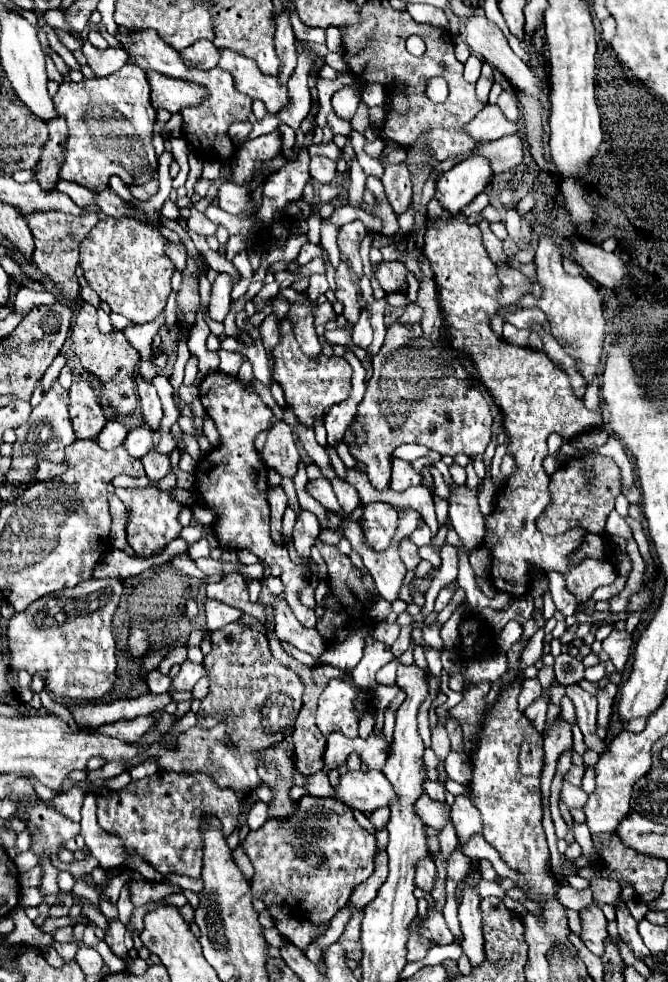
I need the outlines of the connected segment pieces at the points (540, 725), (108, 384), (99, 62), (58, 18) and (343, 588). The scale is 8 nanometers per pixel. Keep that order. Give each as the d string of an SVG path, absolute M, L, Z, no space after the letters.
M543 694L543 696L539 696L539 698L531 704L531 708L525 710L525 716L533 722L533 726L535 726L539 732L543 732L543 728L545 728L547 706L549 706L549 696Z
M83 304L81 314L77 316L75 328L71 330L71 338L73 338L73 346L75 346L75 354L81 360L83 368L87 372L91 372L93 376L99 378L99 382L103 382L103 390L107 390L105 394L105 402L107 406L119 406L119 410L127 410L133 412L135 410L135 370L139 366L139 352L129 344L129 340L125 338L123 332L115 330L109 334L103 334L97 326L97 308L93 308L91 304Z
M81 40L81 42L83 42L81 50L83 50L89 66L93 68L93 72L97 76L107 76L125 64L125 48L99 50L89 40Z
M61 8L45 11L45 18L47 18L47 24L49 24L49 26L53 26L53 28L61 28L61 30L65 30L67 34L79 38L79 34L71 28L71 24L69 24L69 20L67 20L65 16L67 16L67 10L61 10Z
M321 538L315 540L315 546L319 548L323 560L329 564L329 594L325 598L325 612L323 616L317 620L317 630L321 634L321 638L325 640L327 646L335 646L341 644L349 634L351 634L351 616L353 616L353 630L361 630L367 628L369 632L365 634L365 644L375 644L375 636L371 634L373 628L373 620L369 616L371 606L379 600L379 592L373 588L371 592L367 592L365 584L363 584L363 572L359 568L355 568L349 560L349 556L341 554L337 546L333 544L325 544L321 542Z

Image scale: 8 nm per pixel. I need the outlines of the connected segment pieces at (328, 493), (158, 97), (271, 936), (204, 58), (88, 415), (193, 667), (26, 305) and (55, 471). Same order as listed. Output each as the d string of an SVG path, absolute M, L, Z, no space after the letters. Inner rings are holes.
M327 478L309 480L307 492L309 492L323 508L331 510L331 512L337 514L337 516L343 516L343 508L339 506L339 502L337 502L337 498L335 498L335 492L333 492L333 486L331 486L331 482L327 482Z
M147 70L147 82L151 86L151 106L165 108L171 114L175 114L185 106L195 106L207 96L203 86L167 78L163 74L155 74L149 70Z
M271 928L271 930L263 930L263 936L265 936L265 940L273 946L273 948L283 948L283 946L287 946L289 942L287 940L283 940L283 936L277 932L277 928Z
M199 40L199 42L183 48L179 54L181 54L183 62L187 62L187 66L209 70L209 68L217 66L221 50L211 40Z
M75 380L69 388L69 416L79 440L97 436L109 422L105 408L99 402L99 392L87 380Z
M185 662L179 670L179 674L173 678L171 682L171 688L177 690L177 692L183 692L183 690L191 690L191 686L197 684L197 680L203 676L203 664L195 664L195 662Z
M22 287L18 290L14 298L15 311L26 316L34 307L43 305L53 305L56 299L49 292L36 292Z
M41 462L37 468L35 468L35 482L41 482L41 480L53 480L61 474L67 472L67 464L61 462L61 464L55 464L55 462Z

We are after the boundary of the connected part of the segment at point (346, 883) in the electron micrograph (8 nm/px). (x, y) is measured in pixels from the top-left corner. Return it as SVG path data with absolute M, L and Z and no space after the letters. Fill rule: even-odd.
M303 796L299 802L299 810L287 818L287 822L275 822L269 818L259 830L247 834L245 842L239 848L249 856L255 876L253 876L253 896L261 898L265 892L273 892L281 896L283 904L295 918L309 920L313 924L327 922L343 904L347 902L351 890L365 882L375 870L375 836L363 830L351 810L343 806L343 802L335 802L335 798L317 798L317 796Z

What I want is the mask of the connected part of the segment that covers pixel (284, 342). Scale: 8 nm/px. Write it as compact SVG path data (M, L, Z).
M281 322L279 332L281 332L281 340L279 340L279 346L273 350L275 380L281 384L281 388L285 392L285 400L295 408L297 418L305 426L313 426L313 416L323 416L329 406L349 398L349 394L351 394L351 366L347 360L337 358L337 356L333 356L333 358L319 356L319 360L307 358L299 350L289 322Z

